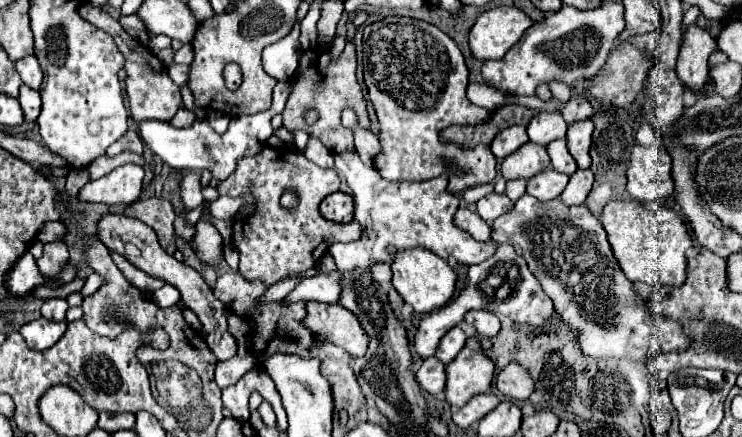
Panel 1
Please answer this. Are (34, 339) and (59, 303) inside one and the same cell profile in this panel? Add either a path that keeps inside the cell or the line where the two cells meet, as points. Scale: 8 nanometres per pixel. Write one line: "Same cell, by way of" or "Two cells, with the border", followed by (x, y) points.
Two cells, with the border (40, 317), (55, 322), (66, 321)

